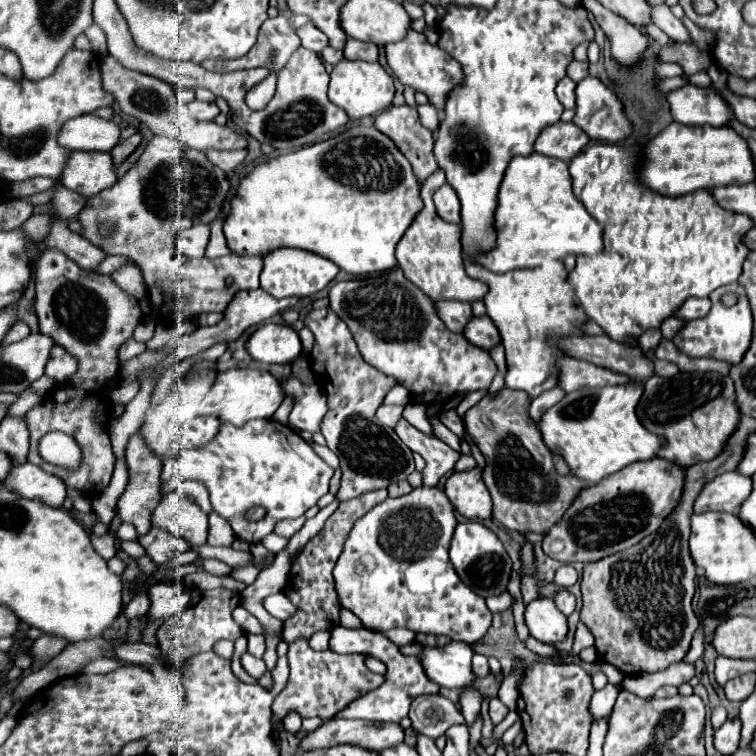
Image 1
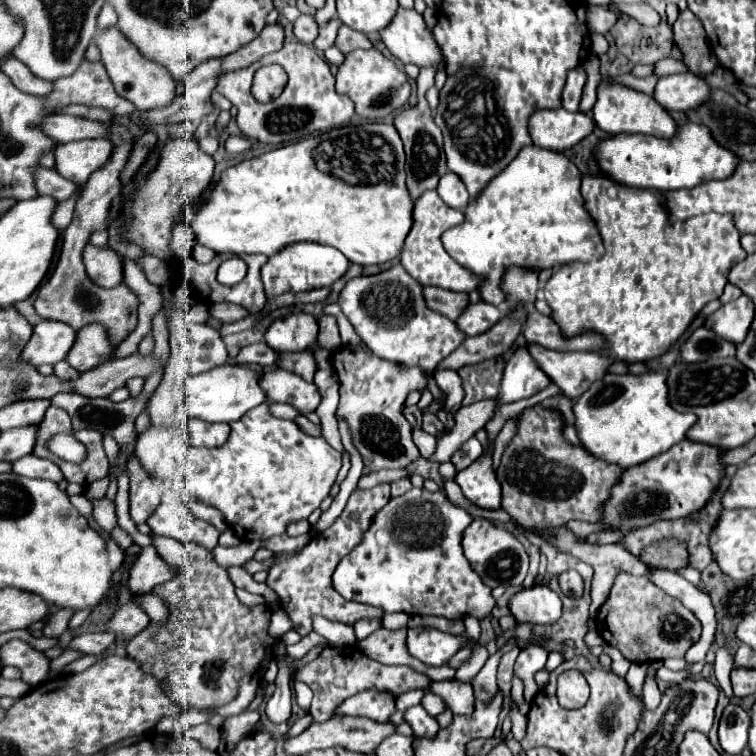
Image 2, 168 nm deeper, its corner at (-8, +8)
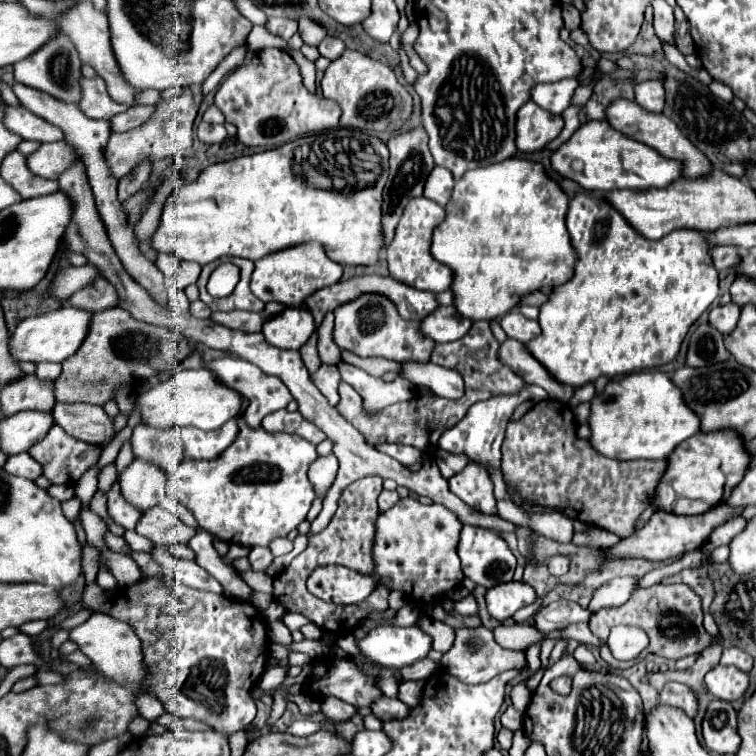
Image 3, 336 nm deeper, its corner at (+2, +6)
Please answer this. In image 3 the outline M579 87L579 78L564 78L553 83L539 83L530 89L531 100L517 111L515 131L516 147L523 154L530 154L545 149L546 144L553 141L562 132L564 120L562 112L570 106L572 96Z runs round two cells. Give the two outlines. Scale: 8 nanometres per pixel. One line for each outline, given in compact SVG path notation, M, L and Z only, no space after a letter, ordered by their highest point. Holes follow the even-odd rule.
M564 78L553 83L539 83L530 89L531 101L548 111L548 113L562 115L570 106L572 96L579 87L579 78Z
M528 101L517 111L515 131L516 147L523 154L530 154L545 149L564 128L562 116L548 113L535 101Z

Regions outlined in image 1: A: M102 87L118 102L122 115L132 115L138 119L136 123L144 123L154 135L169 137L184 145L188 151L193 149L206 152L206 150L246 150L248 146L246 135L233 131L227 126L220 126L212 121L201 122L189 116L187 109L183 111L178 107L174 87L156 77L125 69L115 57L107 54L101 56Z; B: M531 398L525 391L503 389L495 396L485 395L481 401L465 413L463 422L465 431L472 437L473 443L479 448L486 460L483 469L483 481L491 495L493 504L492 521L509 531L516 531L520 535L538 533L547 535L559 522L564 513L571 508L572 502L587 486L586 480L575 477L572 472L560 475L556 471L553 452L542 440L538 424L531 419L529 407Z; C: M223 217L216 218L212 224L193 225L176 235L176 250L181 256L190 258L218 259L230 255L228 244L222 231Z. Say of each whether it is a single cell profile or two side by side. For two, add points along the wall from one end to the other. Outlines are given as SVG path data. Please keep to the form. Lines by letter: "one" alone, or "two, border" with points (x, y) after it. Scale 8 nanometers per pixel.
A: one
B: one
C: two, border (209, 224), (209, 236), (205, 245), (204, 256)

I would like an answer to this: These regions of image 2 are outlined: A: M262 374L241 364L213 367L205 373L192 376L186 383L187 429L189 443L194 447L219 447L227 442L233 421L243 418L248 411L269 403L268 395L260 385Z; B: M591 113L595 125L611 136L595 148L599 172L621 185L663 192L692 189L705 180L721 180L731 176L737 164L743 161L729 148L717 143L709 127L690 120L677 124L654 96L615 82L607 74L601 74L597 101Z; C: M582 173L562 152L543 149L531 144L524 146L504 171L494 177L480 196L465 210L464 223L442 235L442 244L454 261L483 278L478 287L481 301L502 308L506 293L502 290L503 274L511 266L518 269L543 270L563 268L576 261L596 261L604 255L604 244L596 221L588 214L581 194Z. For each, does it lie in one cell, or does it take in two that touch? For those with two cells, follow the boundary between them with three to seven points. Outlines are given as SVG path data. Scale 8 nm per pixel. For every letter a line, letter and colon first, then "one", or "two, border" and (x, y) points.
A: two, border (189, 417), (194, 416), (208, 422), (228, 424)
B: two, border (678, 124), (675, 133), (670, 137), (635, 132), (624, 132), (611, 136)
C: one

